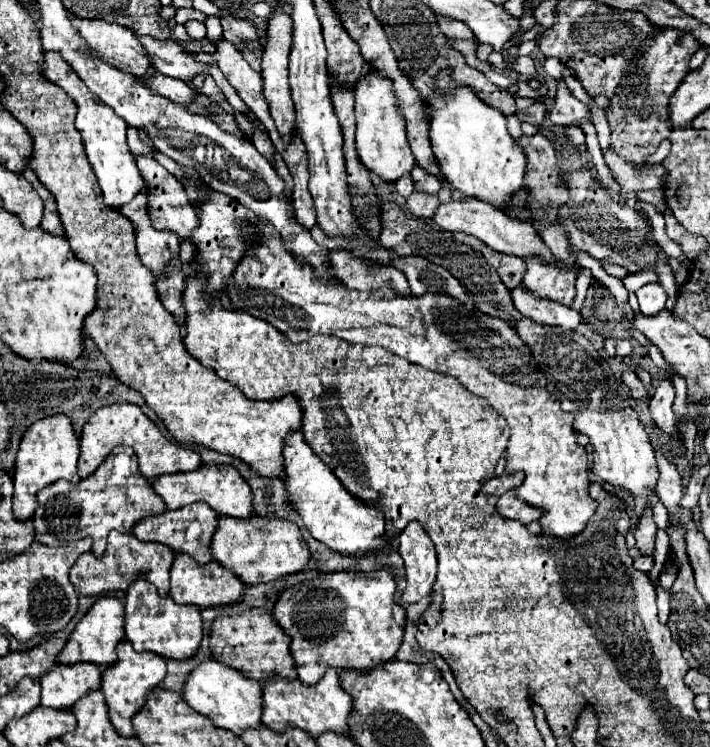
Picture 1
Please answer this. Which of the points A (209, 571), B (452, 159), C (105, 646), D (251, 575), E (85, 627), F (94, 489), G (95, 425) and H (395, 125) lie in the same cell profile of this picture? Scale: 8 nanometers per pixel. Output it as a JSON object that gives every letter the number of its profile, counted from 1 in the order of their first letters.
{"A":1,"B":2,"C":3,"D":4,"E":3,"F":5,"G":6,"H":7}

